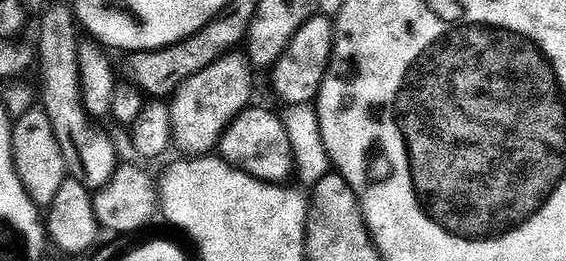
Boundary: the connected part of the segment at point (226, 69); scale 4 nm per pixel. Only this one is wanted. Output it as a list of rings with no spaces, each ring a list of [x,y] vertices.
[[[240,51],[228,52],[221,56],[214,64],[206,69],[194,74],[192,77],[183,80],[178,86],[168,108],[170,112],[169,128],[171,132],[171,142],[181,152],[184,157],[207,156],[211,154],[220,144],[220,138],[225,130],[233,122],[237,115],[249,106],[252,95],[251,66],[248,64],[245,54]]]

